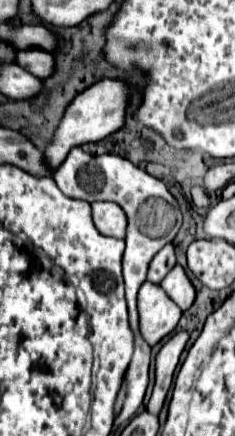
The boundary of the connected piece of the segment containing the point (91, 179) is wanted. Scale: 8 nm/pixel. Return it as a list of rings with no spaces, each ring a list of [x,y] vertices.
[[[75,146],[69,152],[69,156],[65,158],[65,162],[55,170],[53,180],[57,182],[57,186],[61,188],[61,192],[65,196],[69,196],[69,198],[81,198],[81,200],[87,200],[87,202],[95,202],[95,200],[117,202],[123,208],[129,224],[135,224],[137,206],[141,206],[151,196],[165,198],[165,200],[171,198],[169,202],[175,202],[173,196],[169,194],[167,186],[161,180],[157,180],[151,174],[147,174],[145,170],[137,168],[127,158],[121,158],[117,154],[93,156],[93,154],[87,154],[79,146]]]

